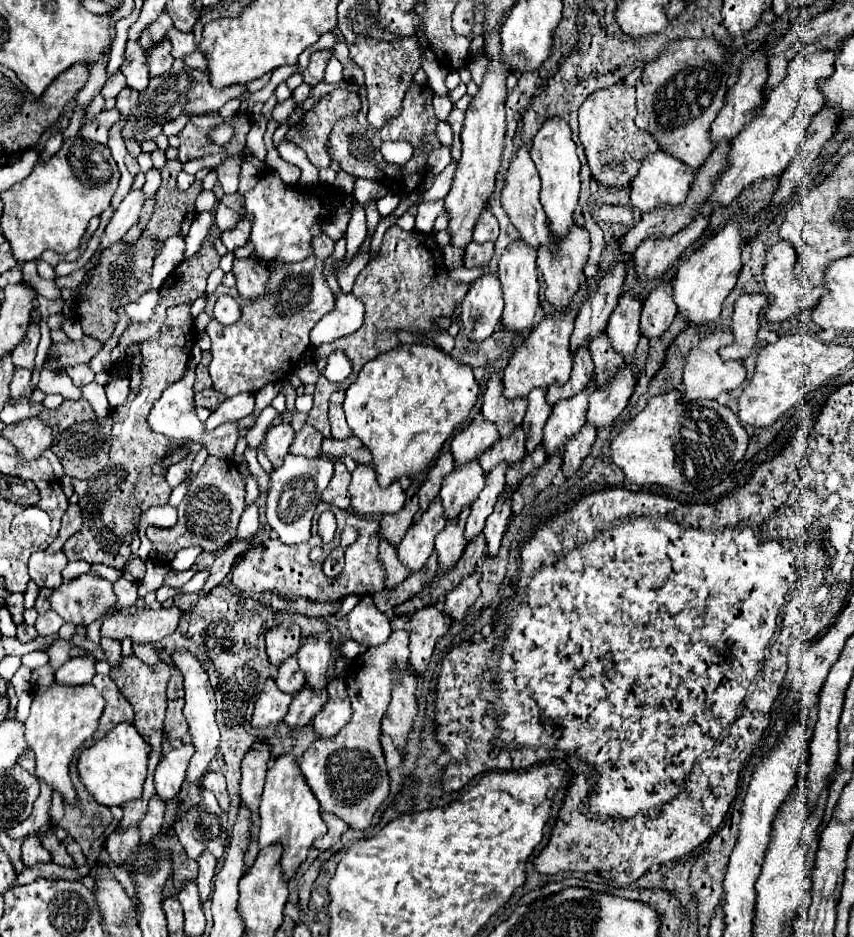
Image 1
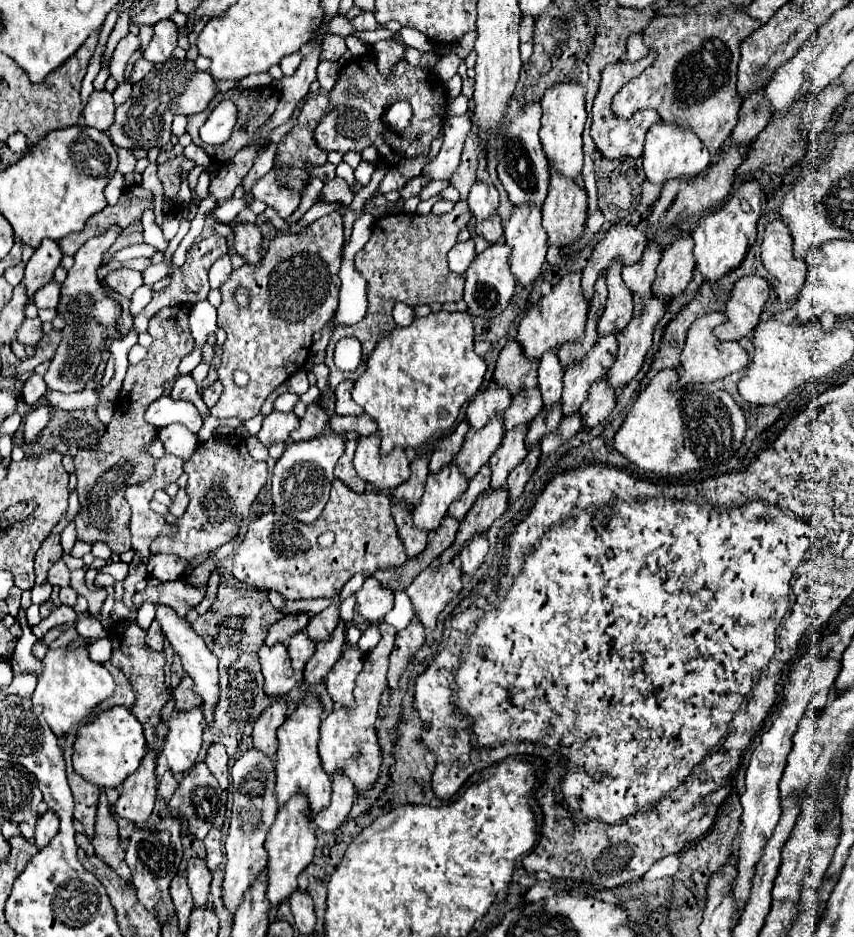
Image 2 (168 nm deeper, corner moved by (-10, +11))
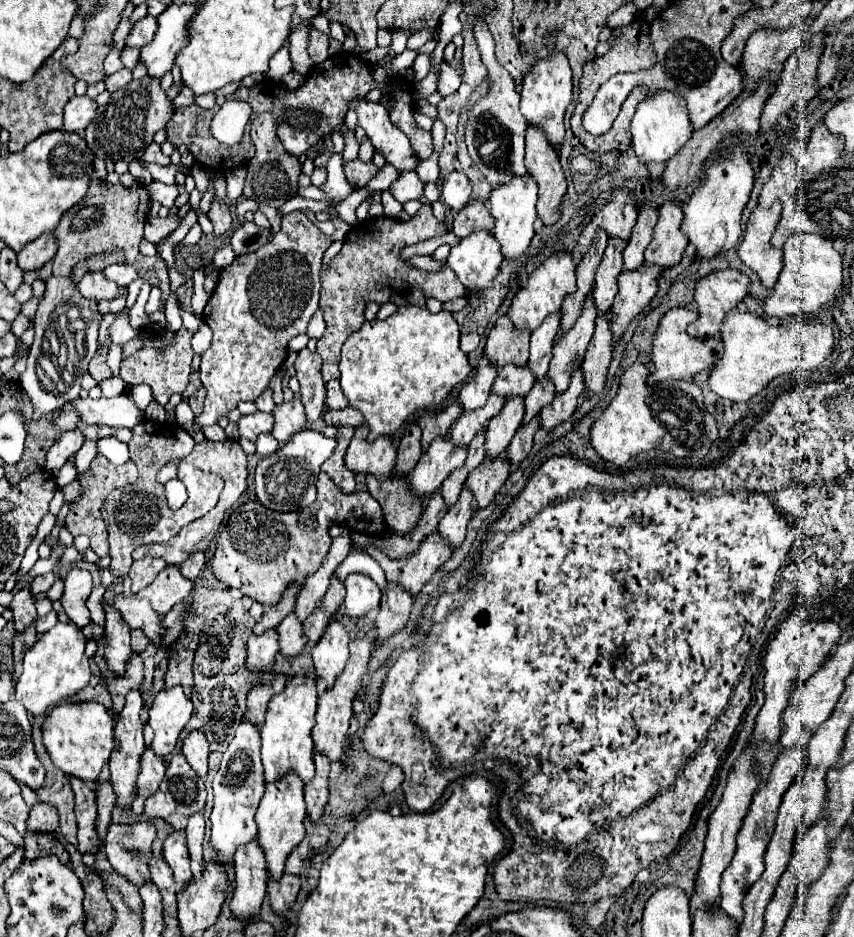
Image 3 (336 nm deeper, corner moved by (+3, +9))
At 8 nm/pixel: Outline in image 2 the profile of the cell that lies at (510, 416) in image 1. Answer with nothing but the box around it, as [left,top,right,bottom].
[495,341,539,395]

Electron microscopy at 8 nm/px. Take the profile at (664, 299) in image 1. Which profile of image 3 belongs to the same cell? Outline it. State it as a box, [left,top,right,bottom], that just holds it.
[646,201,688,269]

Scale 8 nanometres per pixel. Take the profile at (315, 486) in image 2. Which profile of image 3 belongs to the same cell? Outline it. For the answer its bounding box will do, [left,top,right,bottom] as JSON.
[256,429,336,511]

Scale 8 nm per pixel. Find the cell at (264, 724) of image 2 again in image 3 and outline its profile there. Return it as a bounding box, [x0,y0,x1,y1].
[248,675,286,727]

